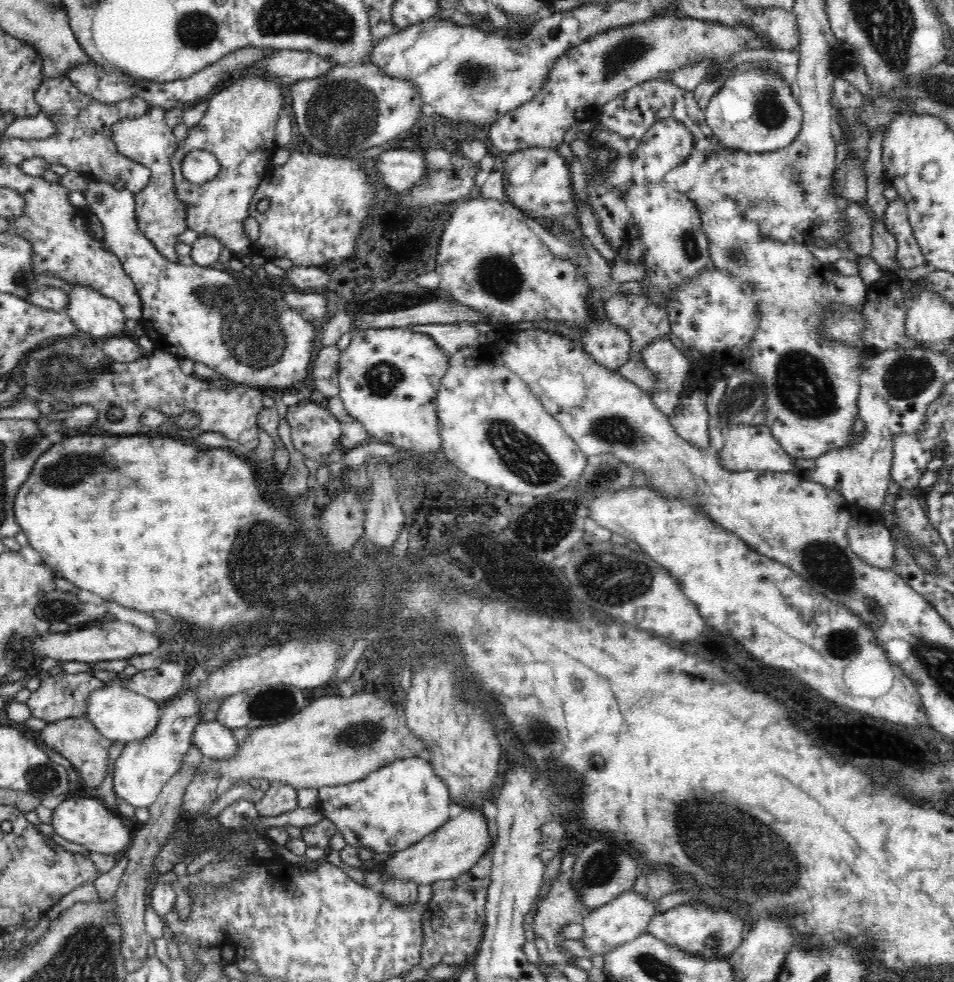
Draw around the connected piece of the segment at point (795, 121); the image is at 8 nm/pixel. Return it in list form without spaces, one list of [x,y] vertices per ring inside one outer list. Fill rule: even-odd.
[[[746,63],[729,75],[709,100],[705,119],[724,147],[760,153],[790,146],[801,131],[803,110],[778,69],[769,64]]]

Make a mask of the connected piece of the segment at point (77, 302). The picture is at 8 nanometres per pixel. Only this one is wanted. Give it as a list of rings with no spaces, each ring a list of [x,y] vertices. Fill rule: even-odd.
[[[76,282],[70,283],[70,288],[69,292],[65,292],[68,295],[69,303],[64,312],[72,319],[82,335],[90,334],[90,336],[98,336],[98,338],[102,338],[102,336],[109,338],[128,333],[126,330],[126,315],[115,299],[109,299],[96,289]]]

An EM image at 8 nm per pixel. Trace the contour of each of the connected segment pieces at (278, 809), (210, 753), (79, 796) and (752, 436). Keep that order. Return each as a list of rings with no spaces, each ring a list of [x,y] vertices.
[[[281,782],[270,783],[264,796],[255,802],[260,817],[280,816],[298,808],[297,789]]]
[[[214,720],[202,722],[196,726],[191,738],[192,744],[203,752],[205,759],[224,760],[234,756],[239,749],[239,741],[234,738],[232,731],[227,726]]]
[[[80,792],[68,796],[53,810],[50,824],[54,832],[62,838],[81,844],[90,851],[112,854],[116,857],[124,853],[133,836],[123,817],[115,810],[99,798],[87,797]]]
[[[764,424],[757,426],[730,425],[728,441],[720,452],[720,465],[730,472],[744,470],[766,470],[772,472],[788,472],[794,468],[794,458],[780,447],[772,431]]]

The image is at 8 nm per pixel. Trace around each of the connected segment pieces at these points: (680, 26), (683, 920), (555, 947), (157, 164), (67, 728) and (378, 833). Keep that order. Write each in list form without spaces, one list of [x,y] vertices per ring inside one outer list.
[[[658,15],[637,23],[611,28],[604,32],[592,35],[586,42],[572,46],[566,55],[555,60],[553,67],[544,81],[543,87],[527,102],[497,118],[484,132],[484,138],[491,150],[502,156],[511,155],[512,152],[523,148],[540,146],[553,148],[562,144],[566,131],[576,122],[584,120],[596,121],[599,110],[610,100],[618,98],[621,93],[628,92],[630,88],[648,82],[648,80],[662,79],[666,74],[684,68],[686,64],[698,62],[698,36],[702,56],[700,60],[715,60],[724,62],[740,51],[769,49],[771,42],[768,37],[758,34],[758,31],[744,25],[728,26],[714,21],[700,21],[692,17],[676,18],[676,16]]]
[[[688,903],[652,916],[646,933],[674,949],[701,956],[706,960],[716,960],[729,957],[742,945],[744,926],[744,920],[732,912],[724,911],[724,908],[716,911],[704,903]]]
[[[557,878],[554,882],[552,882],[550,891],[546,898],[540,902],[539,909],[537,910],[537,914],[534,921],[533,930],[536,935],[535,944],[539,951],[539,958],[541,964],[552,964],[554,966],[564,966],[566,964],[569,964],[570,958],[577,958],[576,956],[572,957],[568,954],[565,954],[566,952],[563,951],[562,943],[566,940],[564,939],[562,933],[563,933],[563,927],[565,925],[568,925],[570,923],[582,923],[586,914],[579,912],[578,904],[580,903],[580,897],[578,897],[578,893],[572,889],[572,885],[570,885],[570,880],[562,883],[561,878]]]
[[[149,107],[140,118],[116,122],[111,128],[111,133],[117,151],[122,156],[130,157],[151,170],[147,187],[135,195],[137,225],[164,258],[175,262],[180,255],[175,249],[176,244],[178,244],[178,235],[188,229],[185,222],[185,213],[188,207],[184,207],[173,192],[176,186],[173,186],[173,170],[170,159],[177,147],[178,140],[173,128],[166,124],[166,111],[160,107]]]
[[[86,716],[70,717],[64,720],[57,720],[53,723],[46,723],[39,732],[42,744],[46,744],[56,752],[59,752],[71,762],[71,766],[78,772],[81,786],[85,788],[98,788],[106,776],[108,766],[108,750],[112,741],[100,734],[95,724],[92,724]]]
[[[408,757],[390,762],[362,780],[340,786],[322,786],[317,792],[317,802],[321,814],[336,825],[338,834],[342,834],[346,844],[357,849],[373,850],[376,854],[388,854],[404,850],[436,832],[449,819],[451,798],[446,784],[434,774],[431,762]]]

